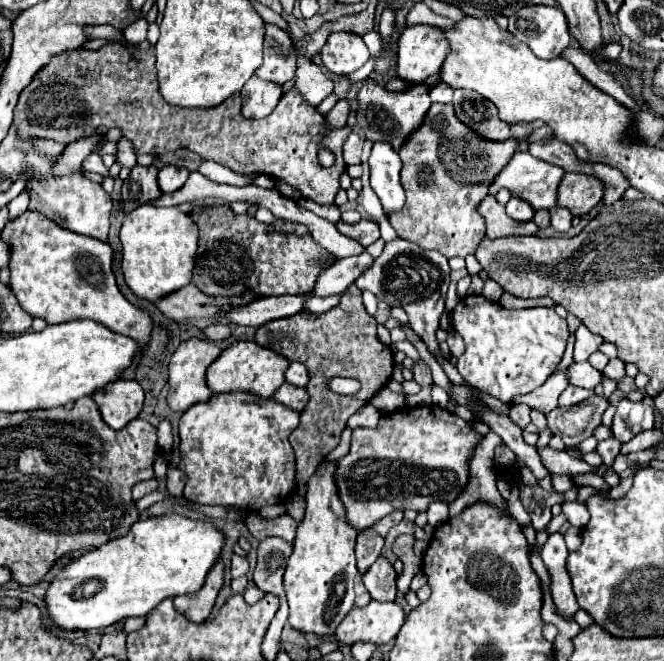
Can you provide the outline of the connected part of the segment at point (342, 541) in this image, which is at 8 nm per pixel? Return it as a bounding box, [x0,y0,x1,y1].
[284,458,358,634]

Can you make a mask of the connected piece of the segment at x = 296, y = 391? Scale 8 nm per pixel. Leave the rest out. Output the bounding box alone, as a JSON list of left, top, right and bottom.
[274,384,308,412]

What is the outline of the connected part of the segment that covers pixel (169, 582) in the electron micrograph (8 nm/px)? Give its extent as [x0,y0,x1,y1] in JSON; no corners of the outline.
[44,514,224,630]

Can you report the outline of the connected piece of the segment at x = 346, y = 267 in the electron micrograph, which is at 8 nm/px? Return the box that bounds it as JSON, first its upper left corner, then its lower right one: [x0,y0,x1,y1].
[314,252,374,296]

